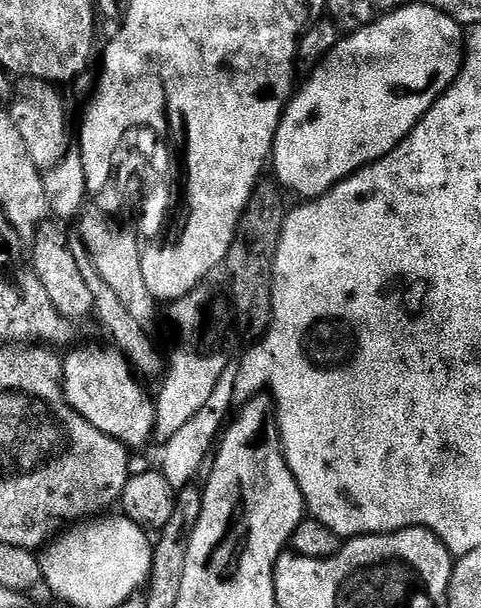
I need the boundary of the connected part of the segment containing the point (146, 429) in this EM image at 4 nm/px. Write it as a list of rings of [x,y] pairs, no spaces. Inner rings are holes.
[[[86,345],[83,349],[74,347],[65,354],[62,362],[62,390],[66,393],[66,402],[76,410],[92,427],[96,427],[104,435],[116,439],[127,450],[135,451],[141,445],[151,444],[154,436],[155,402],[142,390],[143,382],[136,376],[134,369],[121,351],[106,345]]]

